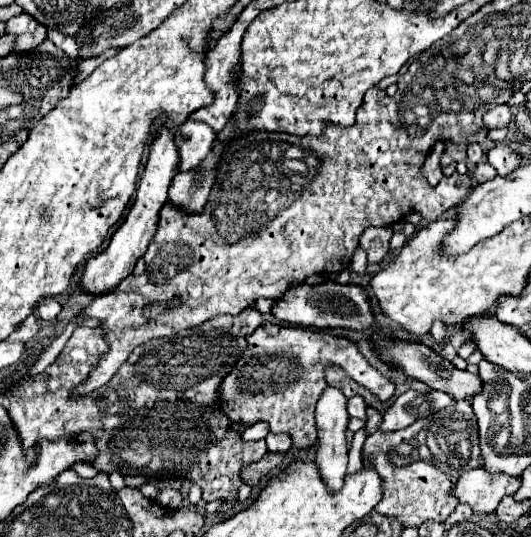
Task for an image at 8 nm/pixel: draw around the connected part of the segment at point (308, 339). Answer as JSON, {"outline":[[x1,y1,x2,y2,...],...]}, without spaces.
{"outline":[[262,323,248,337,250,353,238,361,234,371,222,381,222,407,234,427,240,427,240,421,252,425,256,421,266,421,270,433,290,433,294,447,306,449,316,441,316,423,314,409,316,401,326,389,324,367,336,363,344,367,350,377,376,393,382,401,394,395,394,383,378,373,344,337,334,337,328,333,312,333,310,329]]}

